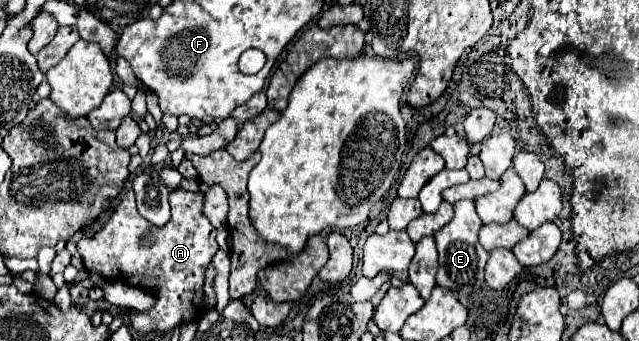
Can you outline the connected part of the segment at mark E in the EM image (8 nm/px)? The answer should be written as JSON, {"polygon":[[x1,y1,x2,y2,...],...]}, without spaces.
{"polygon":[[462,199,454,203,452,221,434,235,440,255,440,269,436,273,436,283,462,297,468,297,470,293,478,291,484,285,484,265,488,261,488,251,478,243,480,227,482,221,474,209,474,201]]}

